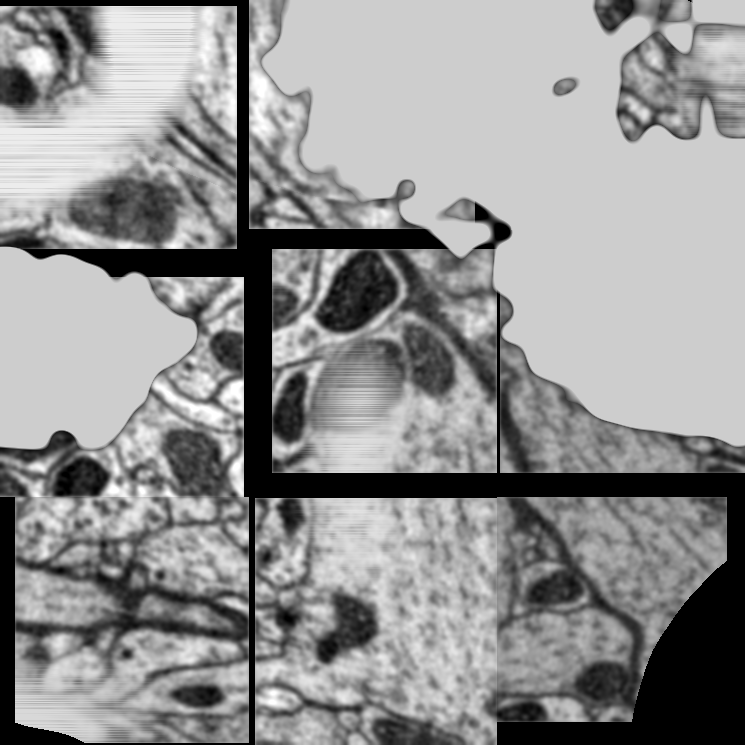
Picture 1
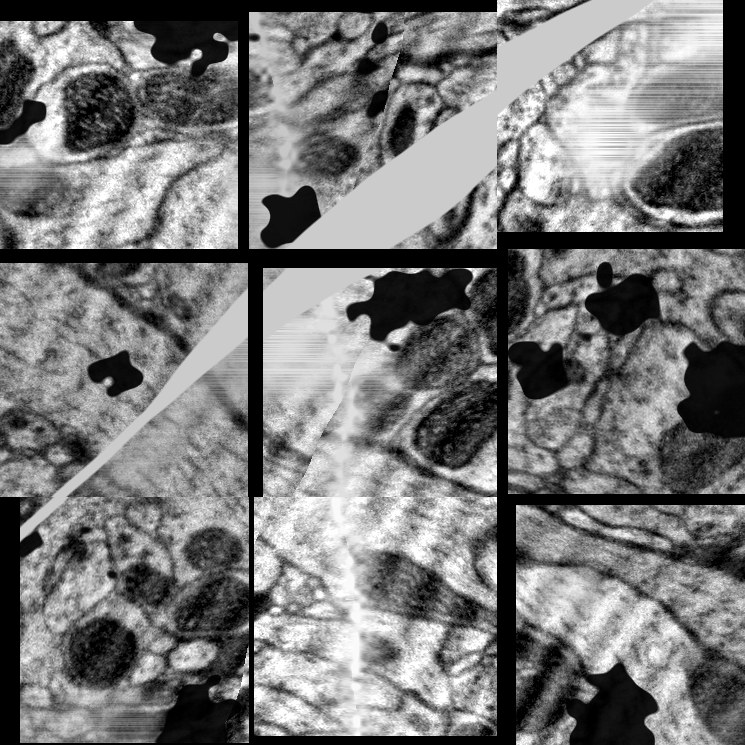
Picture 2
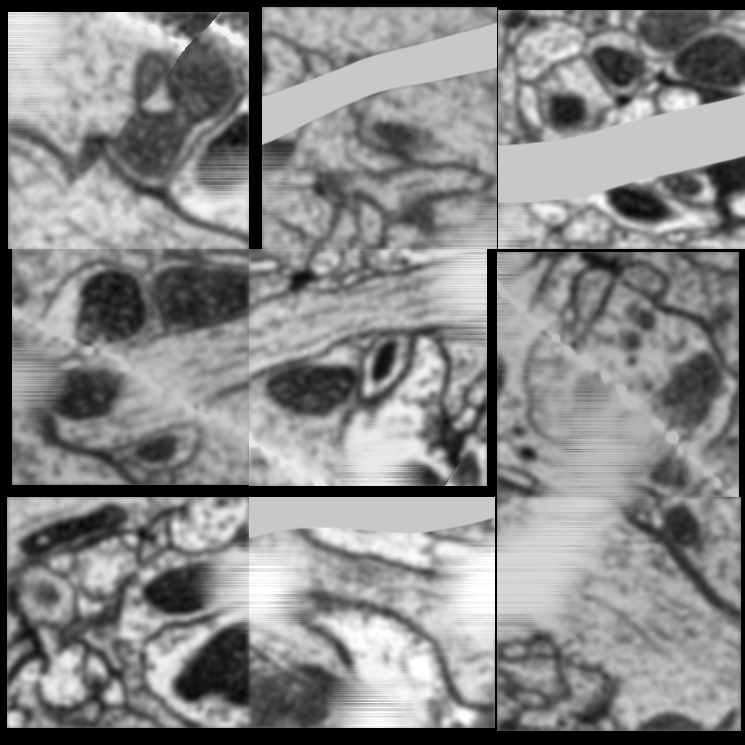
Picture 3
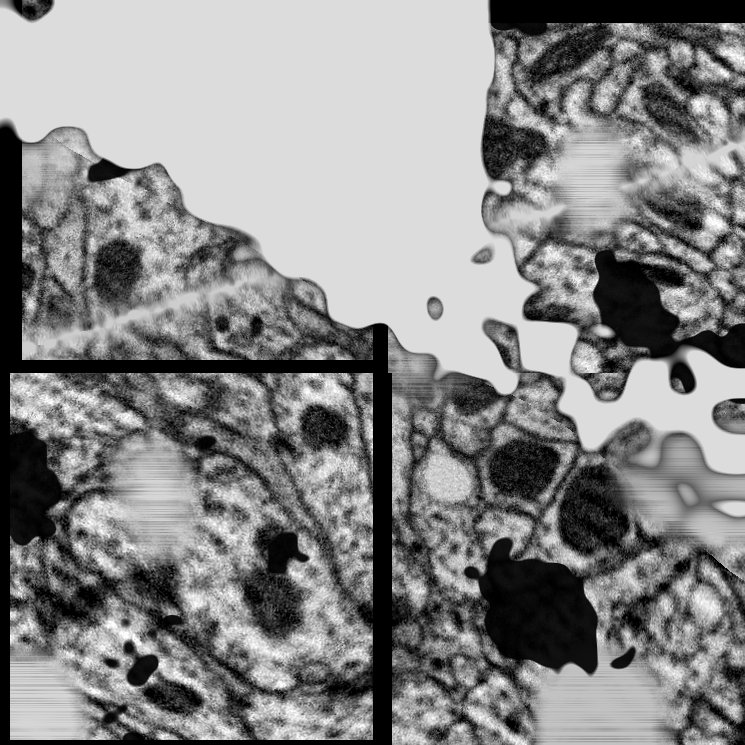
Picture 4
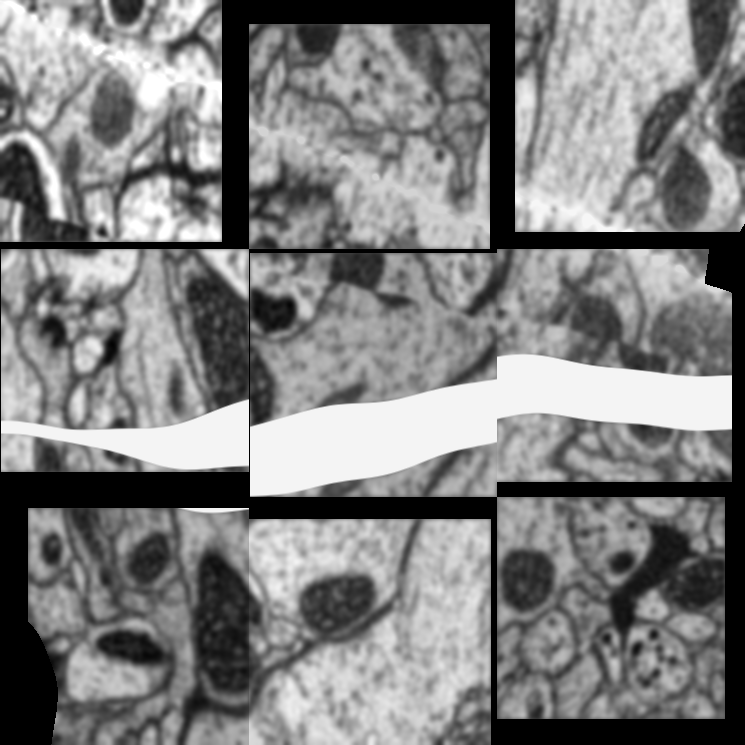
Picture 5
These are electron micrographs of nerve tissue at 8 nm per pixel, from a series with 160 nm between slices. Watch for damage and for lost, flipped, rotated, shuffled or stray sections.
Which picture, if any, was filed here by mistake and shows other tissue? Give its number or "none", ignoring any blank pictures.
4

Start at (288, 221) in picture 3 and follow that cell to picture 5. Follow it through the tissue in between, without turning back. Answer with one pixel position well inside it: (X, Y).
(691, 523)

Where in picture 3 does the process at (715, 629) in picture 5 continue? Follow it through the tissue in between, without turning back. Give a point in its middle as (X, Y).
(635, 111)

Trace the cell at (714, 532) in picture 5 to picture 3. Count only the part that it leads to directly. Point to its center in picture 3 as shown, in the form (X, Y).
(280, 248)

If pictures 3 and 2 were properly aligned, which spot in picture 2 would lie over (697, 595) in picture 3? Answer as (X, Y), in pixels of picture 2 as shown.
(224, 414)

